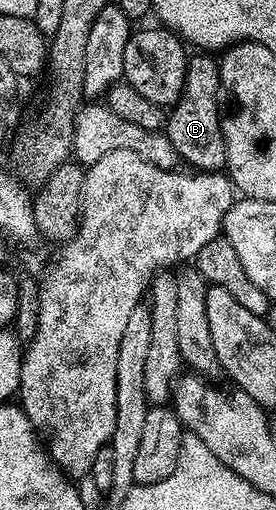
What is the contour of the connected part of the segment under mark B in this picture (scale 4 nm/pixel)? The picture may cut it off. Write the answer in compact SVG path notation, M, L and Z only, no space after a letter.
M193 54L188 57L186 80L181 96L168 113L163 129L175 146L178 157L185 160L190 169L203 172L221 172L225 168L225 139L221 133L222 109L217 100L222 95L221 70L216 59L209 54Z

